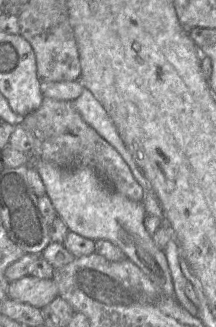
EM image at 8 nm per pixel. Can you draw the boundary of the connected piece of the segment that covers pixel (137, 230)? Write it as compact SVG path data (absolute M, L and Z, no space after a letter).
M40 159L30 164L37 169L45 185L46 195L69 231L93 241L110 241L119 247L126 258L136 264L163 294L175 298L172 275L165 253L155 244L144 226L147 214L143 202L132 201L116 192L89 167L63 168Z

